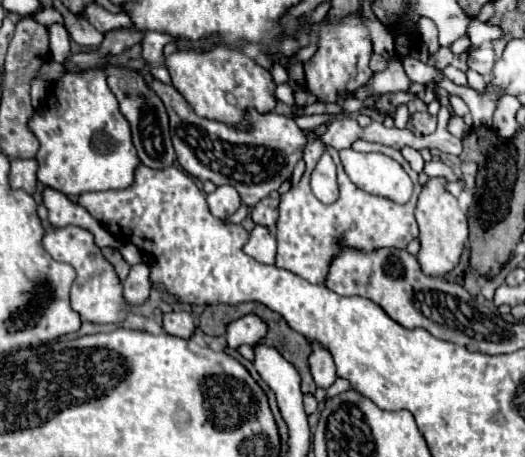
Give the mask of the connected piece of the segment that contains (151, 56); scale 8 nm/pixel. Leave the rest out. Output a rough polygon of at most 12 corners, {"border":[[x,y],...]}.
{"border":[[147,32],[143,58],[153,78],[171,82],[163,68],[163,48],[175,39],[168,34]]}

